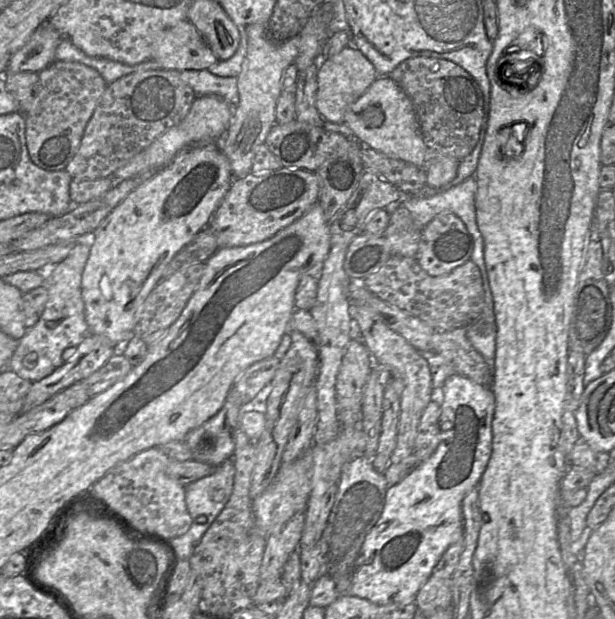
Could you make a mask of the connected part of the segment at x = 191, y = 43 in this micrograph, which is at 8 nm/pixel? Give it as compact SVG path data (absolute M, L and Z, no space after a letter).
M188 19L164 30L153 44L152 59L164 69L203 70L219 59Z

